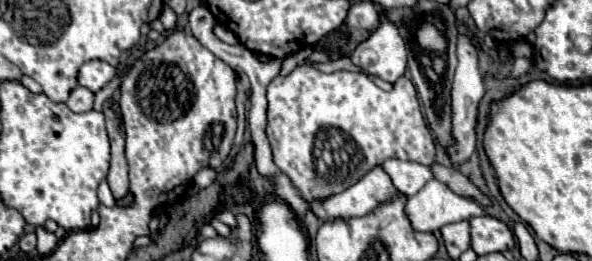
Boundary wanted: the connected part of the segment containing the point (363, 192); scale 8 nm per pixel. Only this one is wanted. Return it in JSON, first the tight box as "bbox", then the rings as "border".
{"bbox":[311,166,395,220],"border":[[[375,166],[351,188],[329,196],[327,200],[313,200],[311,212],[321,220],[365,216],[393,194],[395,186],[391,184],[391,178],[383,172],[381,166]]]}

